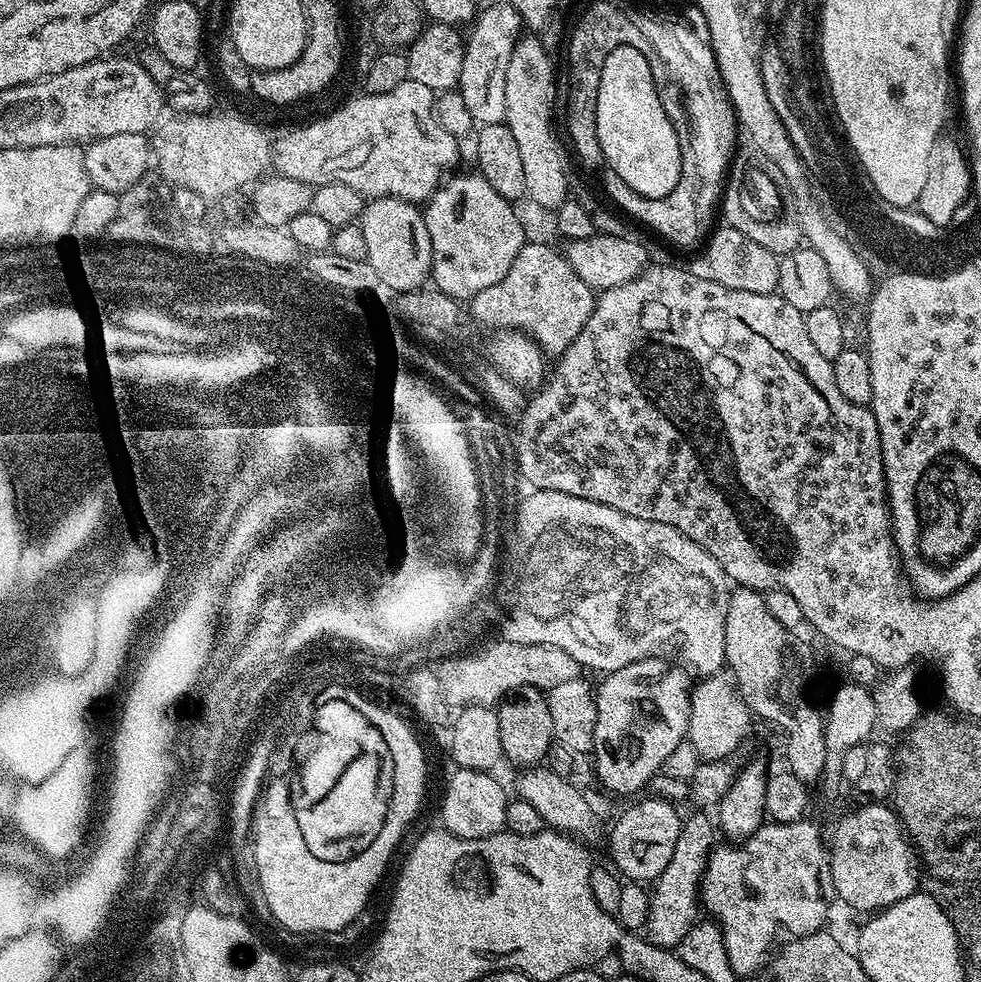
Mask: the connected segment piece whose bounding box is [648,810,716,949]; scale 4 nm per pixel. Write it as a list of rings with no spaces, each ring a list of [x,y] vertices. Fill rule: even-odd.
[[[696,810],[696,811],[700,811],[700,812],[696,812],[692,815],[690,815],[689,817],[686,816],[683,819],[683,822],[681,823],[680,832],[678,834],[677,845],[674,846],[673,857],[670,858],[669,865],[666,866],[666,869],[663,870],[663,872],[659,876],[659,878],[653,883],[653,886],[652,886],[652,889],[650,892],[651,912],[650,912],[650,918],[648,919],[648,925],[649,925],[649,927],[648,927],[648,940],[649,940],[649,943],[652,943],[656,947],[673,949],[676,946],[676,944],[682,940],[683,935],[686,934],[686,932],[689,930],[690,926],[697,921],[697,918],[698,918],[698,915],[700,912],[700,899],[699,899],[700,881],[704,875],[707,860],[712,853],[712,847],[715,845],[714,834],[716,835],[716,826],[715,826],[715,823],[713,822],[713,819],[711,822],[711,820],[704,813],[702,813],[705,811],[702,811],[702,810]]]

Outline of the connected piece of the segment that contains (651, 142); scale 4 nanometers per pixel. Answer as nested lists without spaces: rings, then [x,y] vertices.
[[[618,46],[602,66],[602,86],[596,99],[598,142],[607,167],[645,200],[660,200],[681,184],[680,134],[655,90],[656,77],[634,46]]]

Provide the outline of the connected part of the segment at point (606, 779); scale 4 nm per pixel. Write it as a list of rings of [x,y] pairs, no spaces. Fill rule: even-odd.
[[[654,655],[630,662],[630,666],[607,673],[595,689],[597,725],[592,752],[596,756],[596,776],[601,786],[616,796],[647,789],[674,746],[685,743],[688,735],[688,711],[692,705],[689,673],[660,659],[664,658]]]

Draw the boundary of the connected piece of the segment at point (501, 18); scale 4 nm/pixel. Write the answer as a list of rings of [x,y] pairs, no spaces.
[[[506,2],[492,4],[483,12],[484,9],[475,17],[472,33],[466,36],[458,90],[477,125],[503,124],[506,114],[506,66],[510,66],[510,54],[514,54],[514,46],[521,38],[522,18],[518,10]]]

